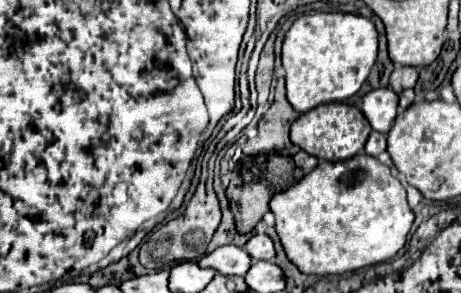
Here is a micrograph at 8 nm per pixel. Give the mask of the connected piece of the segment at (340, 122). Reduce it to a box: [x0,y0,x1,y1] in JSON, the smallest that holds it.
[290,103,372,161]

